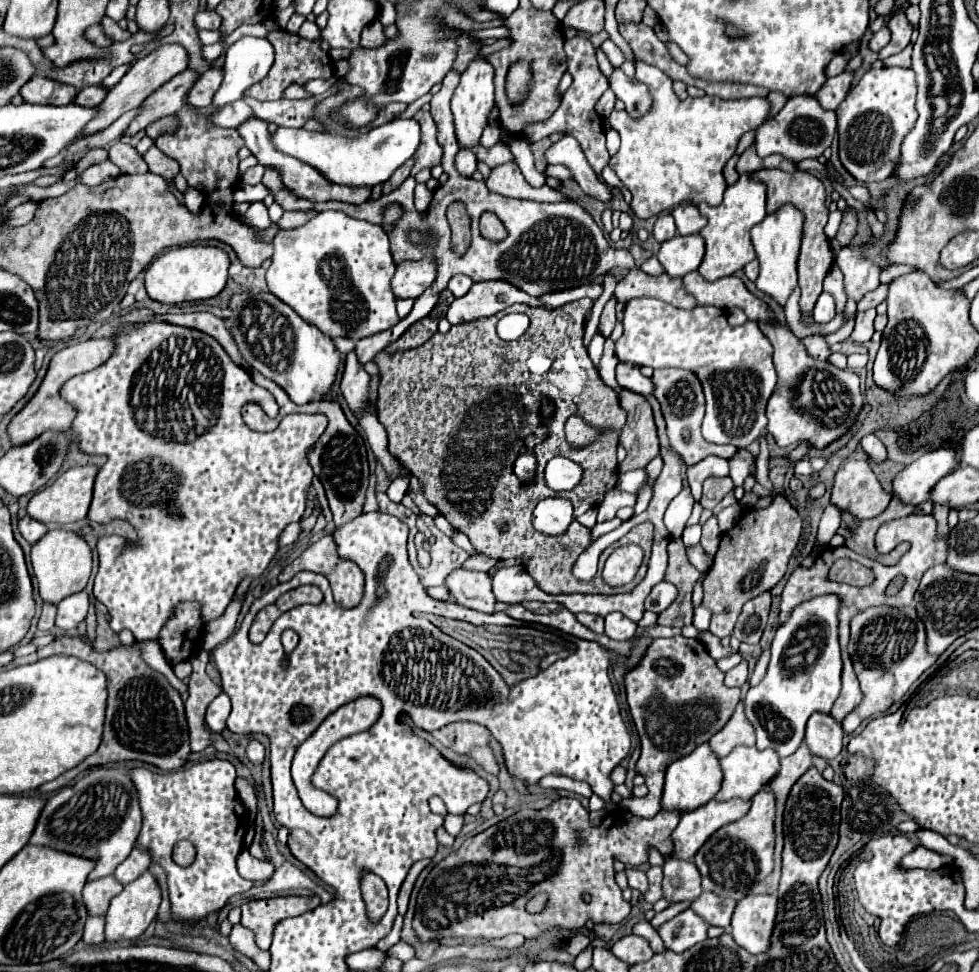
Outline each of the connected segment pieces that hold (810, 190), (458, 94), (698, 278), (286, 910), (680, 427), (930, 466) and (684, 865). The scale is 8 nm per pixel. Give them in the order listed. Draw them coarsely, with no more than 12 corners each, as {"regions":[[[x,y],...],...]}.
{"regions":[[[760,169],[768,213],[804,215],[798,255],[800,311],[812,315],[834,255],[824,235],[824,183],[806,171]],[[476,57],[452,97],[462,149],[480,143],[494,107],[494,69]],[[698,271],[684,287],[700,305],[742,309],[748,319],[772,319],[738,277],[706,281]],[[318,895],[248,901],[240,923],[268,949],[282,919],[316,909]],[[658,369],[652,395],[686,467],[734,457],[700,433],[704,395],[694,373]],[[954,449],[930,451],[896,475],[894,495],[908,505],[962,463]],[[666,859],[664,897],[694,901],[702,893],[692,861]]]}

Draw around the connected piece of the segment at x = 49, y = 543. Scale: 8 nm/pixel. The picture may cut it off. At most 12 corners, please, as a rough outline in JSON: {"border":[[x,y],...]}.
{"border":[[54,529],[32,545],[42,601],[86,587],[92,551]]}

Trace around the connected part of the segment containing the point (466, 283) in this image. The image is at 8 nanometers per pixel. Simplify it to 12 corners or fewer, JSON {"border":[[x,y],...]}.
{"border":[[454,275],[448,289],[454,297],[470,291],[474,281],[466,275]]}

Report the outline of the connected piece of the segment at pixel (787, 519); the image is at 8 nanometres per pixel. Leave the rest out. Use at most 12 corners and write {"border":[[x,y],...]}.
{"border":[[784,497],[722,535],[704,577],[710,633],[786,573],[802,520]]}

